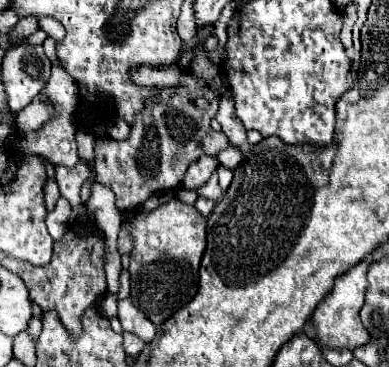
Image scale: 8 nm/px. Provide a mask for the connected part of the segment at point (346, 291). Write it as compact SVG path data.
M361 261L359 265L349 269L349 273L345 273L345 277L339 277L337 285L329 293L329 297L325 297L325 301L321 301L321 305L315 309L313 323L317 329L317 337L319 337L317 343L321 347L355 349L359 345L365 345L371 339L369 331L363 327L363 323L359 319L359 311L363 307L363 299L365 299L365 291L367 291L367 277L365 277L367 267L369 267L369 261Z

